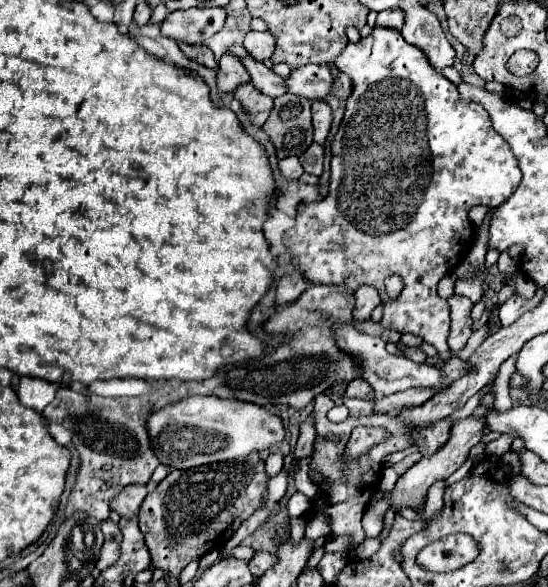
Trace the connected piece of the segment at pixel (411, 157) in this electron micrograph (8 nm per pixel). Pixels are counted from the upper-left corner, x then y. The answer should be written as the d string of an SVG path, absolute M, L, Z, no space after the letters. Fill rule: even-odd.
M374 28L372 34L368 38L360 38L360 42L348 42L346 50L336 58L336 68L340 72L344 72L350 82L352 82L352 94L346 100L346 110L344 110L344 120L332 140L332 174L330 174L330 188L328 188L328 196L320 202L310 202L310 204L300 204L298 206L298 214L296 214L296 224L294 227L284 233L283 242L286 248L290 250L290 254L298 260L298 270L300 274L310 282L310 284L336 284L336 286L346 286L352 294L368 284L374 286L382 298L384 304L384 316L382 316L382 326L390 328L390 330L398 330L400 334L416 334L420 338L424 338L424 342L432 344L440 356L444 358L444 362L450 360L450 350L446 344L448 338L448 330L450 330L450 304L446 300L442 300L438 296L438 282L450 274L466 256L466 252L472 246L472 236L474 236L474 226L468 220L468 212L472 206L476 204L496 204L500 206L502 202L506 202L514 190L518 188L518 182L522 178L520 170L518 170L518 162L510 150L510 146L506 146L506 142L502 140L500 134L496 134L496 130L492 128L492 122L488 118L488 112L478 104L478 102L468 102L464 98L460 98L458 88L446 80L440 72L436 72L426 54L422 54L422 50L418 50L416 46L410 46L404 42L402 34L396 30L382 30L382 28ZM390 274L398 274L404 280L404 290L400 294L398 300L390 300L386 296L384 290L384 278Z

